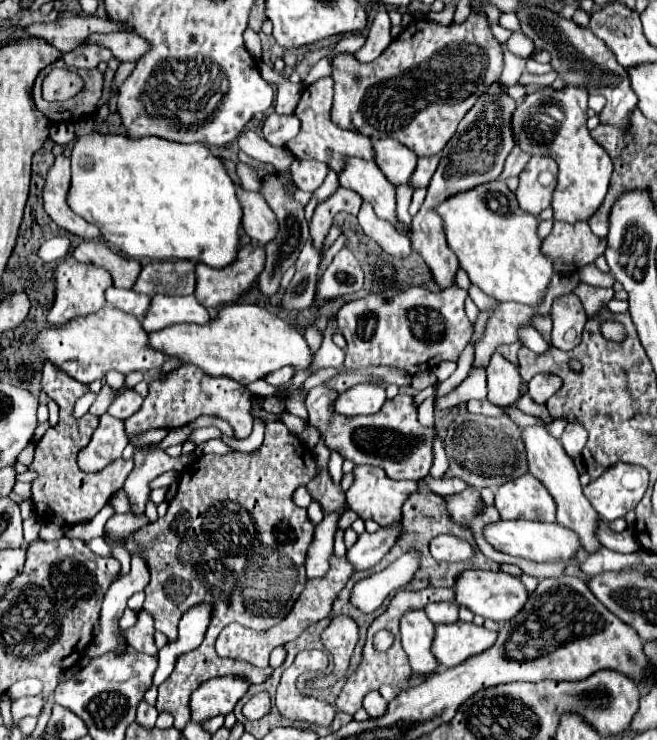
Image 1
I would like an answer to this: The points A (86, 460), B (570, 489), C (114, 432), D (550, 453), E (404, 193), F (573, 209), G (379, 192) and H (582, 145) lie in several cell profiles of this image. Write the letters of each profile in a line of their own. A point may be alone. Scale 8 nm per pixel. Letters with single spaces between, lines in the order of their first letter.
A C
B D
E
F H
G

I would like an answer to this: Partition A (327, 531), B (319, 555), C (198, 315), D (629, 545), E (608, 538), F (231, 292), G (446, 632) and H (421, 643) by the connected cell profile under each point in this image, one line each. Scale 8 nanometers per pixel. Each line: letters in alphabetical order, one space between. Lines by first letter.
A B
C
D E
F
G
H

